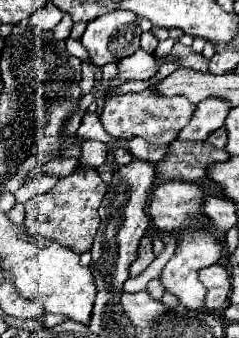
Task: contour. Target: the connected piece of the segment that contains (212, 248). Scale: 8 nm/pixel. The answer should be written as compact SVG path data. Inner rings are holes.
M191 227L187 229L179 241L177 241L177 249L173 259L165 265L163 273L161 273L161 283L165 285L167 291L171 291L173 295L179 297L181 305L189 307L189 309L203 309L203 297L205 297L205 287L201 285L201 281L197 279L197 271L209 265L215 265L223 259L223 247L219 245L219 239L215 237L215 233L211 229L201 229L201 227Z

